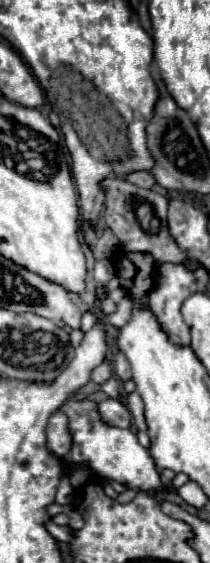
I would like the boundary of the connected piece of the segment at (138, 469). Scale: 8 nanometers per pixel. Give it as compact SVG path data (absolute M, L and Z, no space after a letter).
M70 399L62 405L62 411L70 417L70 429L72 429L70 459L76 465L86 463L96 475L118 481L134 491L152 491L152 493L166 491L150 451L138 443L136 435L130 429L112 429L110 425L104 425L100 421L94 401Z

